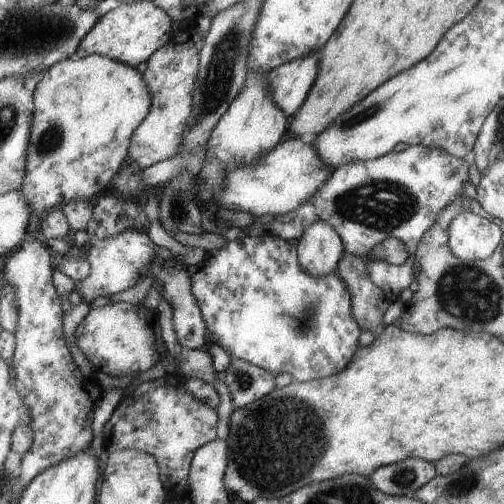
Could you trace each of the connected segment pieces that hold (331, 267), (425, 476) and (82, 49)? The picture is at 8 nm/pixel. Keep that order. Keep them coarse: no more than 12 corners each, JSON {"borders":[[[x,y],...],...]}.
{"borders":[[[307,226],[296,246],[313,277],[338,273],[346,252],[338,231]],[[407,458],[369,477],[386,494],[413,498],[435,463]],[[153,1],[120,3],[71,58],[138,66],[171,43],[172,19]]]}

